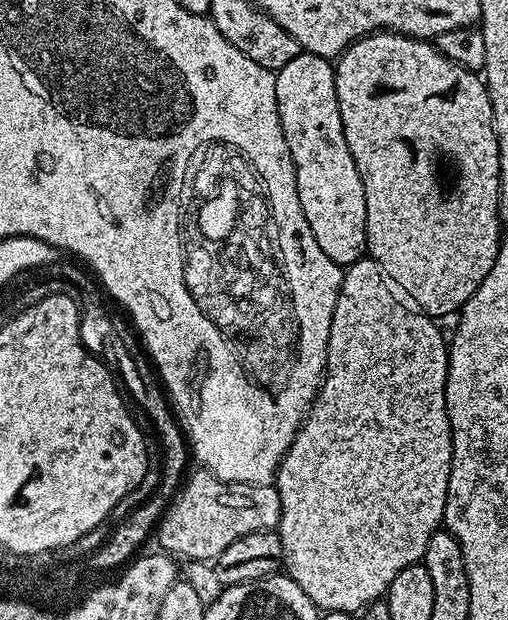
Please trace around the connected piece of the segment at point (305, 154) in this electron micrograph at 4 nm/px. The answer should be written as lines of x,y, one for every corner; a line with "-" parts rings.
301,52
284,67
275,71
276,103
280,113
282,132
290,148
292,162
296,166
296,185
300,188
302,212
318,240
318,248
330,256
342,268
357,262
368,241
366,228
366,196
354,156
344,135
344,125
340,115
340,101
336,95
336,72
327,58

